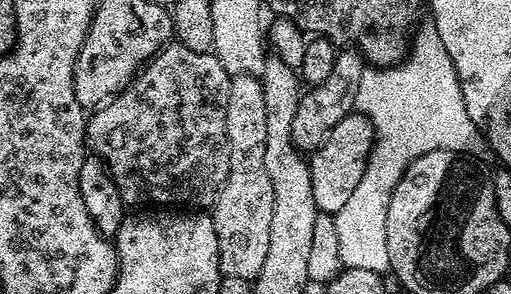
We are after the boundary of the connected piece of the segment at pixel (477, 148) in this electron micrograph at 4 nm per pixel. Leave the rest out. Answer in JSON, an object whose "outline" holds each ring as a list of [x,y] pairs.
{"outline":[[[425,21],[412,32],[408,55],[400,63],[388,67],[367,69],[359,81],[359,93],[355,93],[356,114],[365,116],[373,127],[373,151],[365,166],[363,177],[351,197],[333,215],[337,234],[337,258],[351,269],[375,269],[382,273],[389,271],[387,257],[387,205],[391,205],[391,193],[395,185],[405,176],[405,170],[419,157],[432,151],[460,151],[470,157],[490,154],[489,143],[484,131],[480,131],[471,121],[471,113],[463,105],[461,82],[455,73],[455,65],[443,49],[443,37],[431,21]]]}

